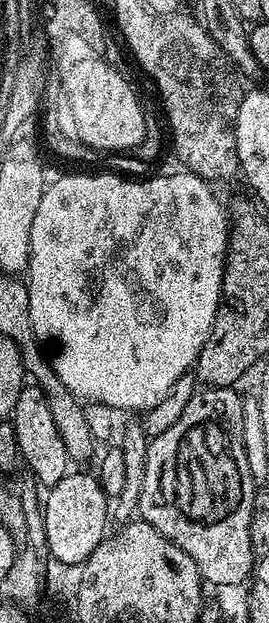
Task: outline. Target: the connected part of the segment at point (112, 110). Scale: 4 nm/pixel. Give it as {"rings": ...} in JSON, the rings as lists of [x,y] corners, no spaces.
{"rings":[[[60,46],[50,49],[50,60],[56,63],[56,76],[60,79],[60,88],[64,91],[64,96],[68,99],[68,112],[72,115],[74,135],[77,140],[82,141],[86,146],[95,148],[97,153],[104,152],[124,152],[127,148],[139,149],[144,137],[144,114],[145,105],[140,105],[140,100],[136,97],[136,92],[132,89],[132,84],[124,76],[112,76],[116,68],[112,64],[107,64],[104,56],[70,56],[62,54]]]}

